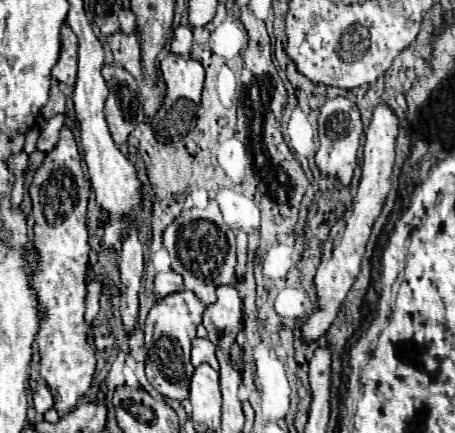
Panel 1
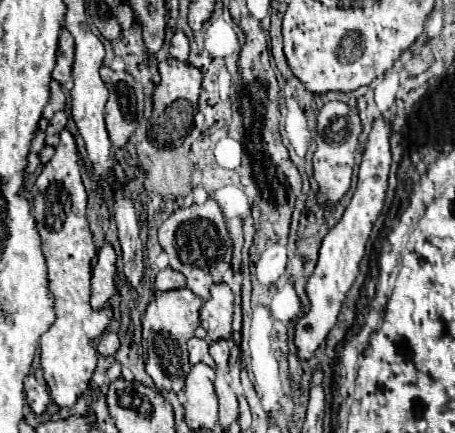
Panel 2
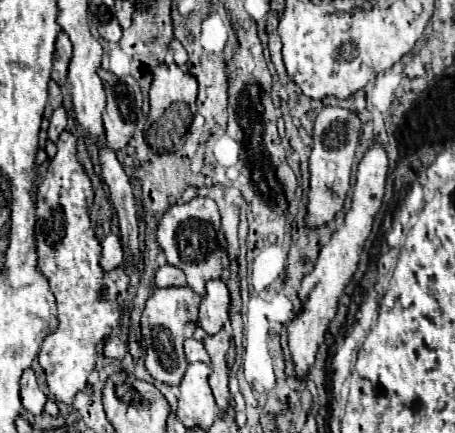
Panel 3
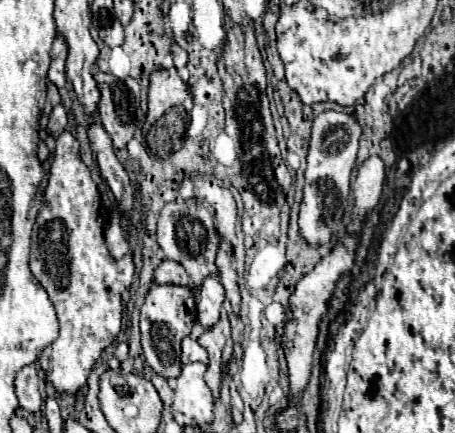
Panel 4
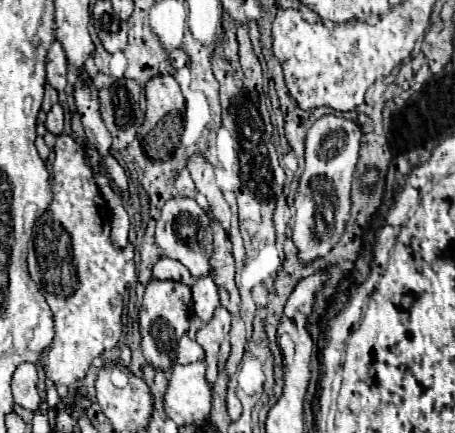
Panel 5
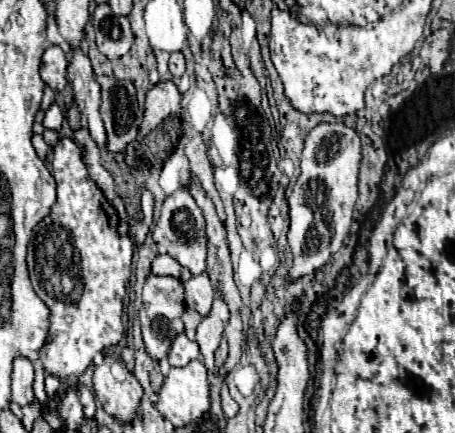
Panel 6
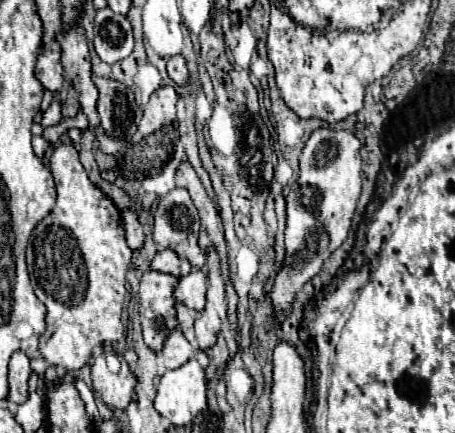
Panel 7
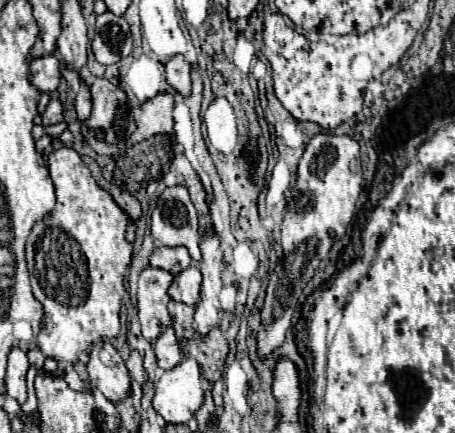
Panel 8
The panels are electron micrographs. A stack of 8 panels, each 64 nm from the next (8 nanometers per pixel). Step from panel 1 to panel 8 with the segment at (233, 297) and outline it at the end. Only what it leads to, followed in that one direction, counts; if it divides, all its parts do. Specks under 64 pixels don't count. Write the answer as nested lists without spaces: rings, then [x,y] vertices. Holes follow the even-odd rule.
[[[190,266],[188,270],[180,272],[180,276],[174,278],[168,294],[174,302],[184,302],[188,306],[196,306],[200,300],[200,284],[202,284],[202,274],[198,266]]]

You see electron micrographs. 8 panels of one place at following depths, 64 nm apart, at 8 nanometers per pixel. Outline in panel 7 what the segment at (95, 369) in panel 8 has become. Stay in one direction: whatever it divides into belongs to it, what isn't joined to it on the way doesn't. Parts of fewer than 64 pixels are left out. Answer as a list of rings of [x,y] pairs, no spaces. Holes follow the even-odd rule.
[[[94,352],[94,364],[92,364],[92,390],[96,396],[102,398],[106,406],[112,406],[120,412],[128,408],[128,404],[134,400],[134,386],[136,386],[136,376],[128,370],[125,360],[115,353],[115,357],[121,363],[118,374],[112,374],[106,366],[104,354]]]

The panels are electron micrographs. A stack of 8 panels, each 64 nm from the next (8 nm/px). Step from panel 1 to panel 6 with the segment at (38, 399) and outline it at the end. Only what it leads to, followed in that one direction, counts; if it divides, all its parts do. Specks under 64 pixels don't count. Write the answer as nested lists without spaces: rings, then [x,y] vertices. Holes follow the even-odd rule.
[[[22,356],[16,358],[14,370],[12,370],[12,402],[20,404],[20,406],[32,404],[36,400],[34,390],[32,390],[32,382],[34,382],[32,362]]]

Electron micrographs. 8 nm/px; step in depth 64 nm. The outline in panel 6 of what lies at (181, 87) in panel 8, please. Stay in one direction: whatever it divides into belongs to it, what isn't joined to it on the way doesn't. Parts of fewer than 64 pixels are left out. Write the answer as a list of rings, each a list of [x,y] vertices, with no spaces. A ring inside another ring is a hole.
[[[172,52],[170,54],[170,72],[174,76],[182,76],[184,70],[186,70],[186,66],[184,66],[184,54],[182,52]]]

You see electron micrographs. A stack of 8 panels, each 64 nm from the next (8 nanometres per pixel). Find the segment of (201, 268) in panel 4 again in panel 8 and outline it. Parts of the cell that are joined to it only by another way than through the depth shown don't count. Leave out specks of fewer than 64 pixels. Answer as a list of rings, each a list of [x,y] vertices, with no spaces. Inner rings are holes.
[[[184,186],[166,188],[152,212],[152,236],[162,246],[184,246],[192,260],[200,262],[198,214]]]

